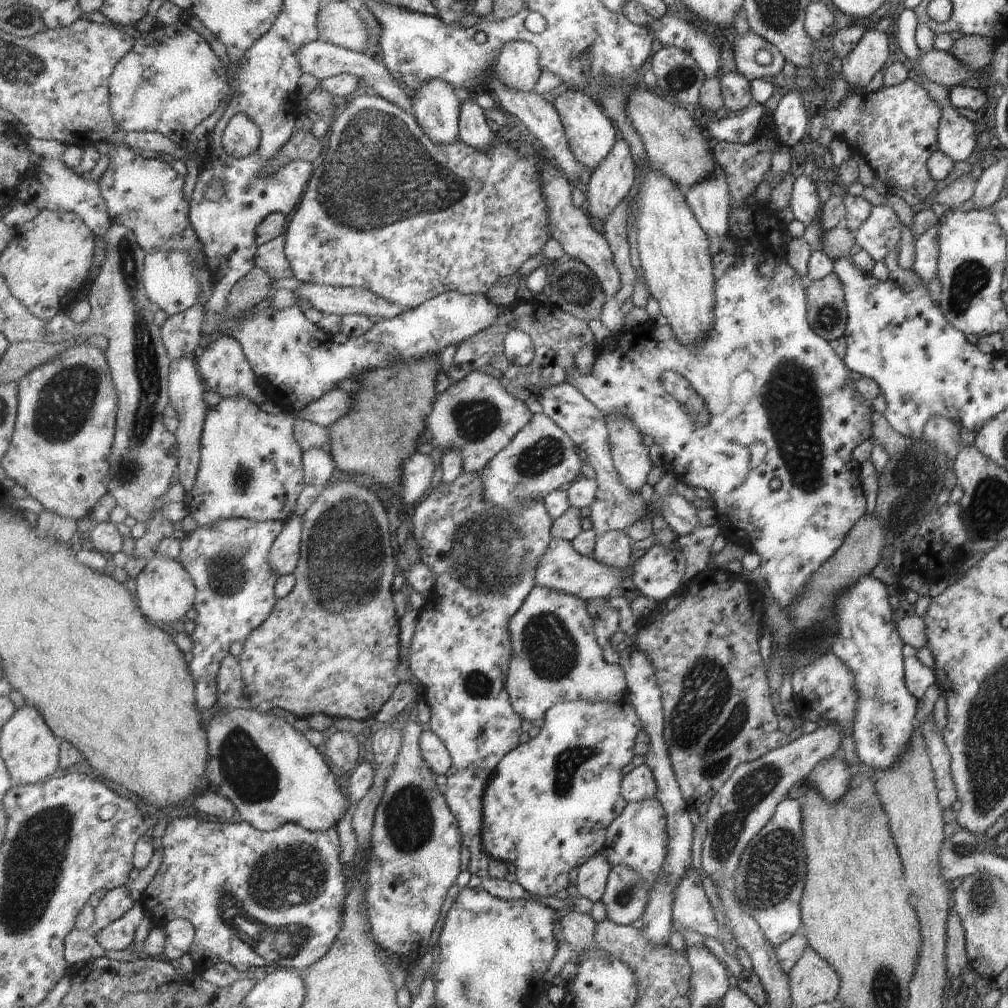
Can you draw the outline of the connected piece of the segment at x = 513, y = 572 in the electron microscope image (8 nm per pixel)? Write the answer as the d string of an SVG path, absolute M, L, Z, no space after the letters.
M464 470L452 483L441 482L414 508L412 534L420 548L420 560L432 570L434 587L419 611L407 660L412 674L424 687L423 700L431 707L431 730L443 739L452 756L453 766L446 774L444 794L455 818L458 818L464 836L462 843L470 851L469 871L472 875L482 876L482 887L489 894L516 901L525 896L526 890L490 873L493 858L486 851L482 837L484 801L486 788L498 764L520 745L523 718L511 704L506 689L514 652L510 622L535 588L538 566L554 537L554 518L543 499L529 499L519 510L497 506L486 497L486 480L481 474L482 471L466 473Z

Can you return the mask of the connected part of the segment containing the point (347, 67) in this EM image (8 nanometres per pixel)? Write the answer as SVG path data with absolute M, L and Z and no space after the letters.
M327 40L315 41L310 45L304 46L298 53L298 57L302 64L302 71L312 74L318 82L326 81L331 77L343 73L354 74L359 80L363 79L365 83L369 84L378 93L379 97L386 98L398 104L414 116L414 104L412 103L411 91L395 80L383 61L376 62L373 57L366 56L364 53L350 51Z

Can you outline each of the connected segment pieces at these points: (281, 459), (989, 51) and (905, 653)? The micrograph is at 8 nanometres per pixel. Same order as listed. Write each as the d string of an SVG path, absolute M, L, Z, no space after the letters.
M229 397L222 399L217 405L215 405L208 412L205 419L204 429L202 432L202 441L200 448L200 467L197 471L196 483L194 489L190 492L191 498L186 498L186 508L189 515L196 521L197 526L204 527L209 526L225 519L236 518L248 518L259 522L280 520L287 522L288 518L295 514L296 505L298 504L298 498L302 496L303 490L306 489L306 479L304 474L304 464L302 463L302 456L304 450L299 444L299 441L295 438L295 421L296 416L292 411L281 410L276 415L263 412L253 401L250 401L247 397Z
M963 35L955 39L949 52L973 72L991 62L996 43L990 38Z
M909 645L902 646L904 685L907 692L919 700L929 687L934 686L935 677L934 669L923 666L915 657L915 651Z

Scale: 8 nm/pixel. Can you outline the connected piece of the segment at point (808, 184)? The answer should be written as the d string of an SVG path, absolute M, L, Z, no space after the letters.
M803 175L795 178L792 191L788 200L788 206L795 220L799 220L806 227L817 218L819 197L817 190L810 178Z

